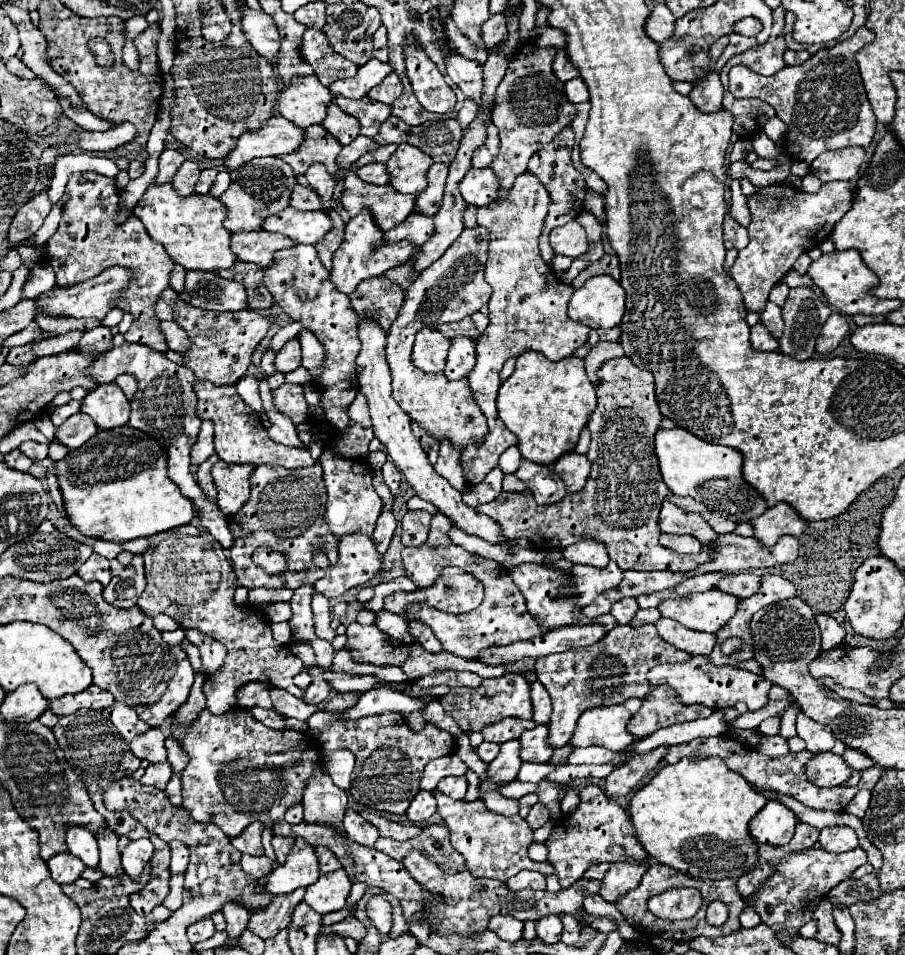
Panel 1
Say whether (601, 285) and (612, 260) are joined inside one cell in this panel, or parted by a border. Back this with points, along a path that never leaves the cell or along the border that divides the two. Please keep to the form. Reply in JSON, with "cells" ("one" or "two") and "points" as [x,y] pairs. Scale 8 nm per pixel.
{"cells":"two","points":[[574,290],[580,289],[589,279],[591,279],[591,277],[596,277],[597,275],[607,274],[608,276],[613,277],[613,279],[620,281]]}

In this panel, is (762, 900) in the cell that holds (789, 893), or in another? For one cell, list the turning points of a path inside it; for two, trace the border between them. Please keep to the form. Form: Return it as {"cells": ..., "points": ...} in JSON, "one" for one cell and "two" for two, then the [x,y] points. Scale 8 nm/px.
{"cells":"one","points":[[778,893]]}

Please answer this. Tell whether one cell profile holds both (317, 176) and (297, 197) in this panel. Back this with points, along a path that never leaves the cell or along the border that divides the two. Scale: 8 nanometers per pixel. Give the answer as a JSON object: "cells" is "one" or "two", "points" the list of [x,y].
{"cells":"two","points":[[310,187],[311,189],[313,189],[313,191],[317,192],[317,195],[319,195],[319,197],[321,197],[323,202],[323,210]]}

